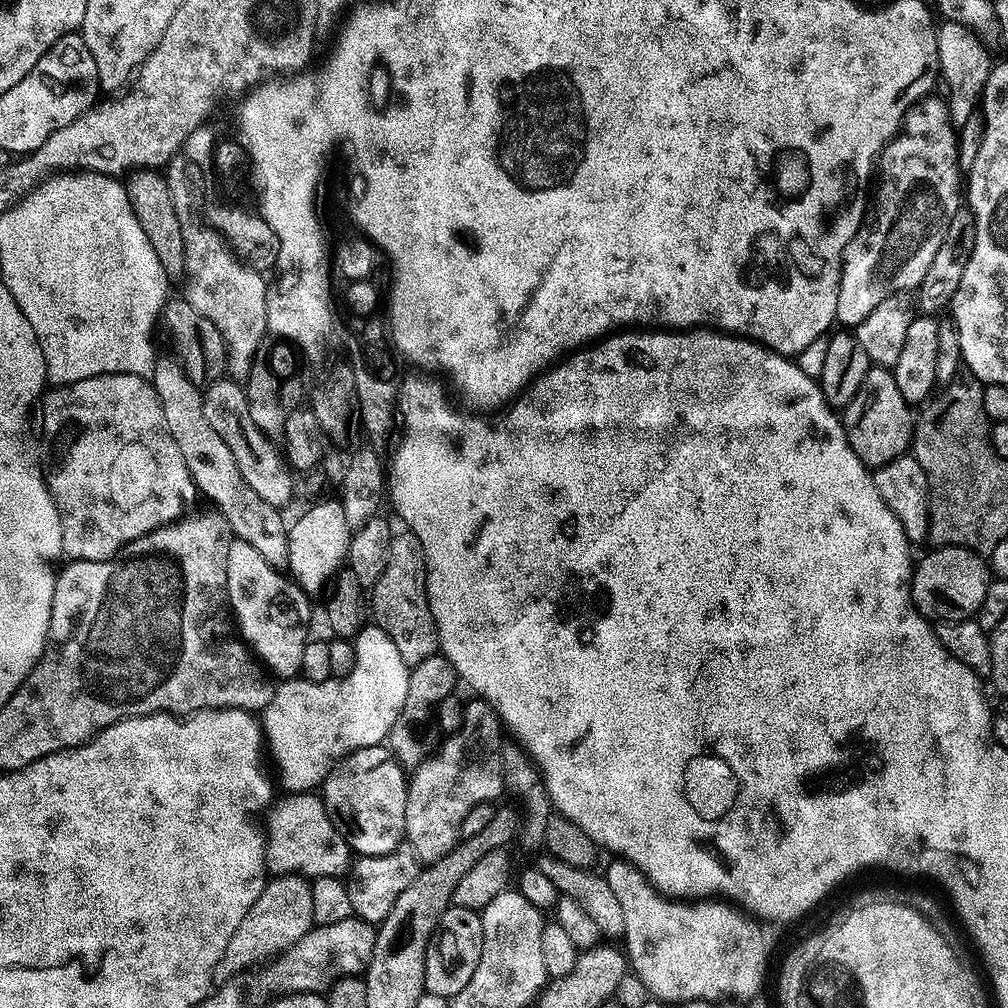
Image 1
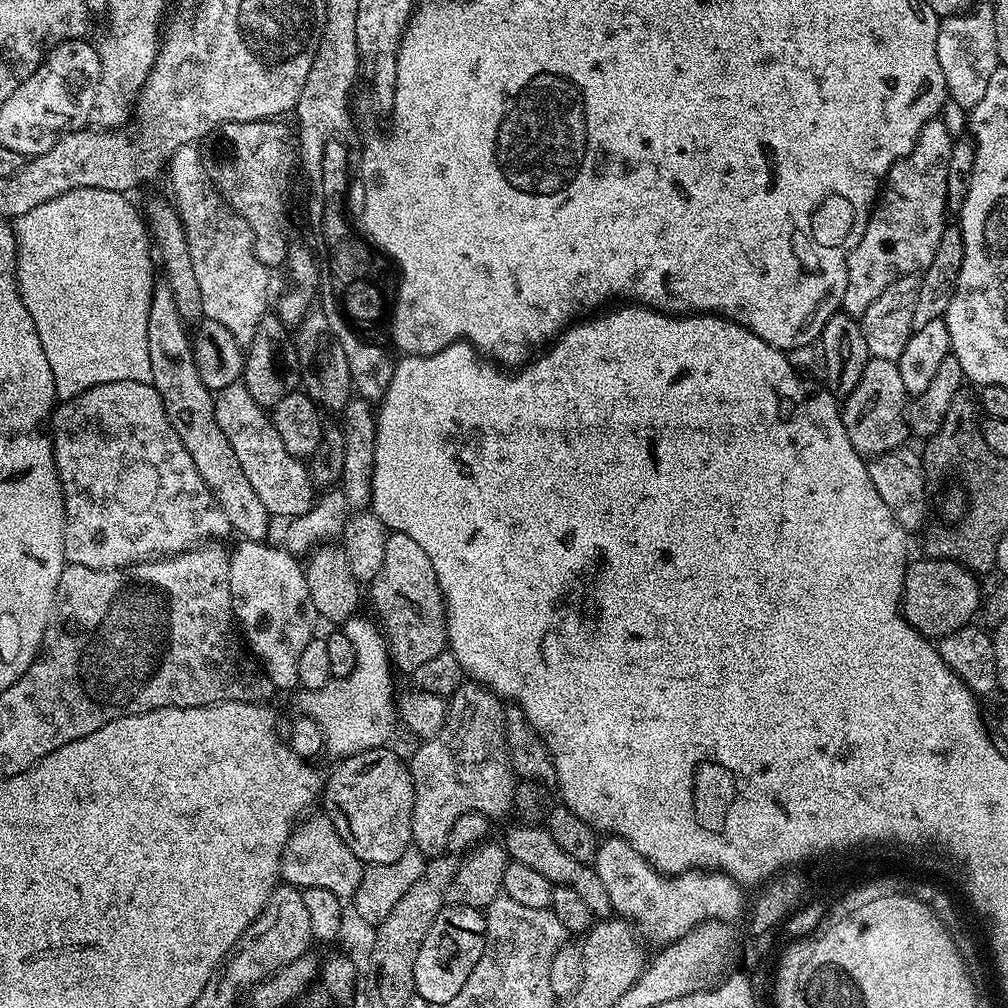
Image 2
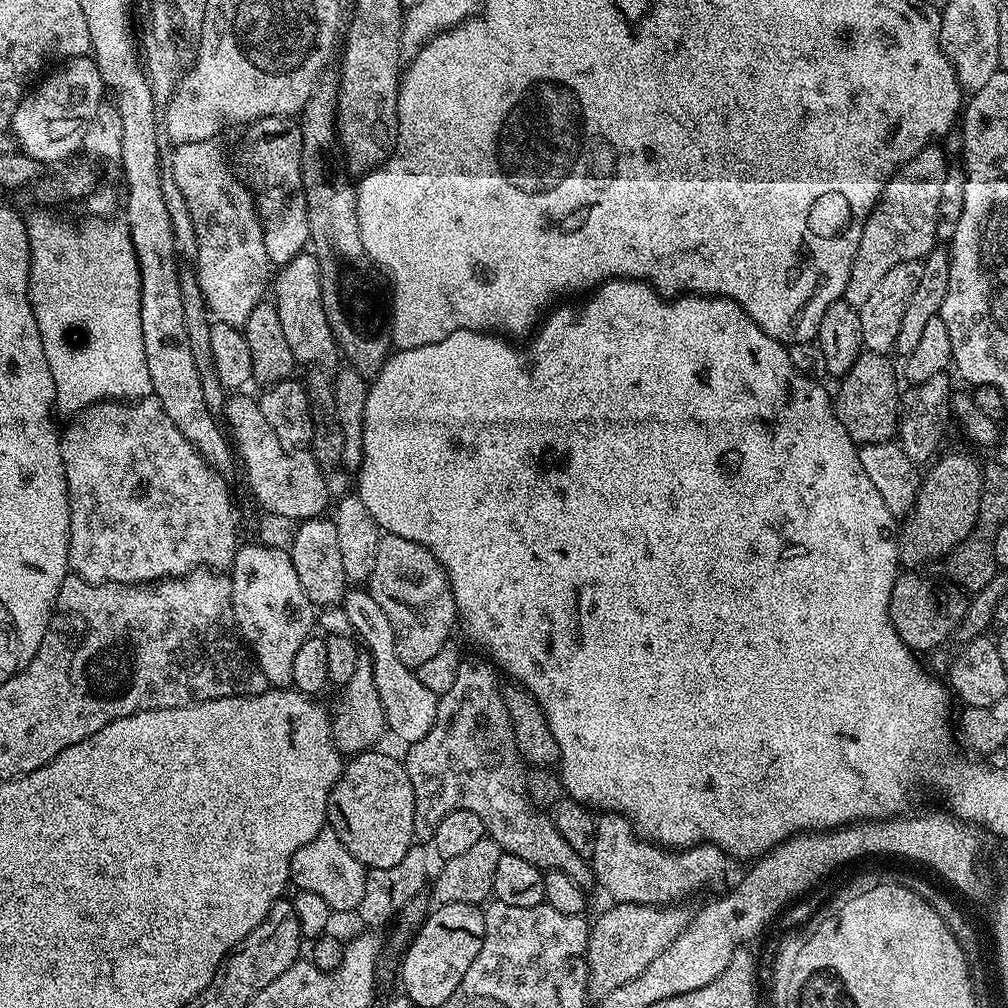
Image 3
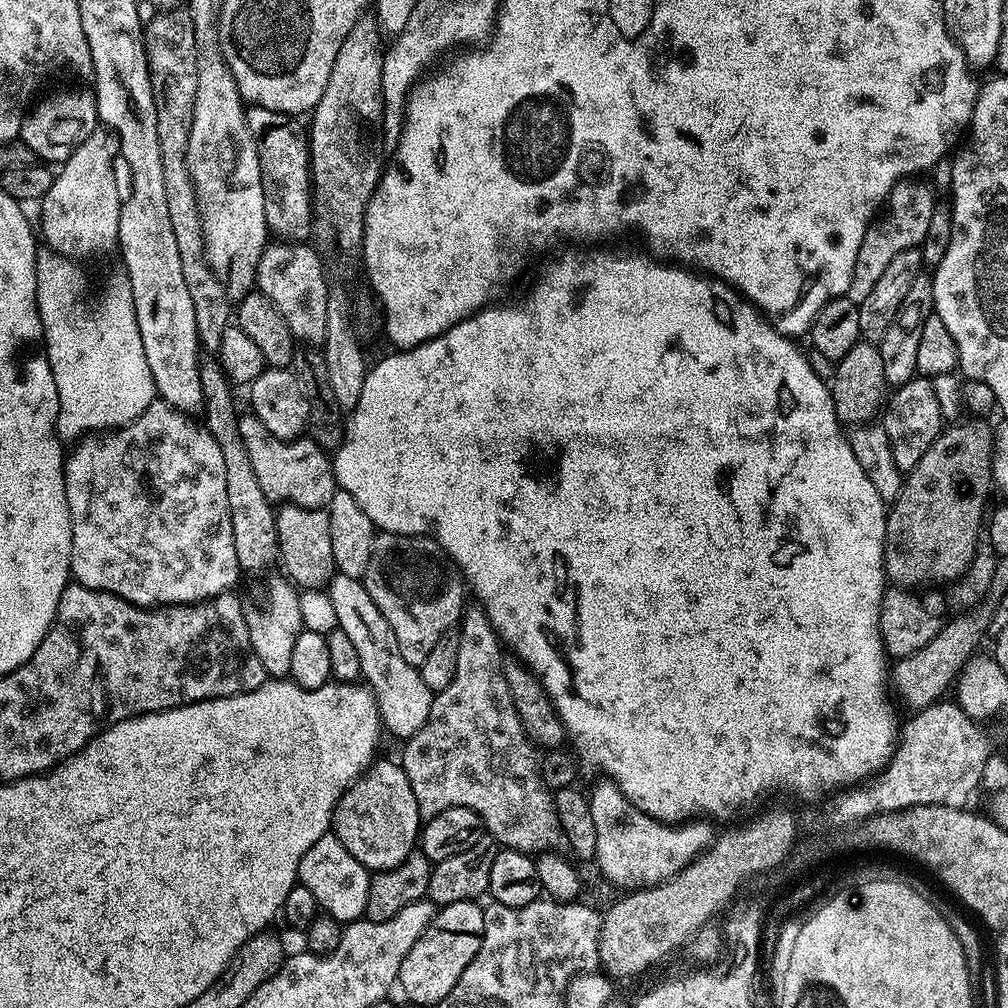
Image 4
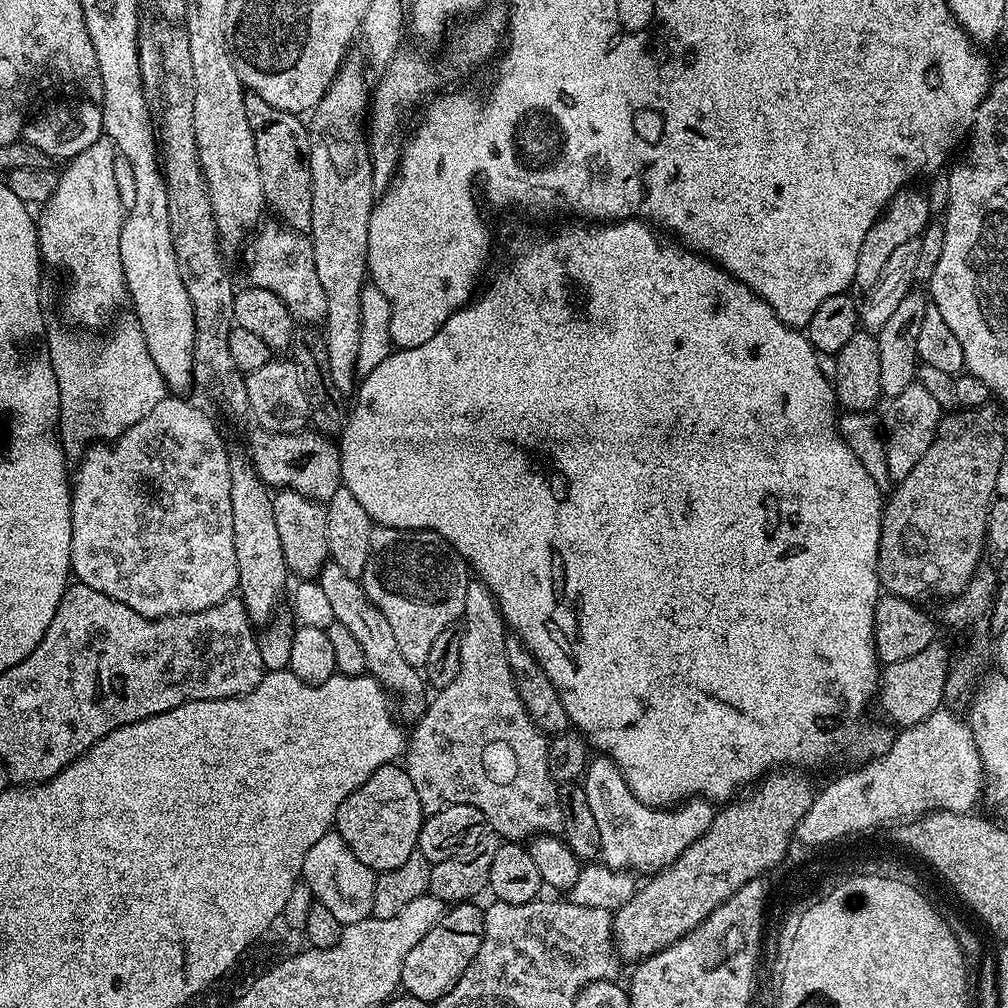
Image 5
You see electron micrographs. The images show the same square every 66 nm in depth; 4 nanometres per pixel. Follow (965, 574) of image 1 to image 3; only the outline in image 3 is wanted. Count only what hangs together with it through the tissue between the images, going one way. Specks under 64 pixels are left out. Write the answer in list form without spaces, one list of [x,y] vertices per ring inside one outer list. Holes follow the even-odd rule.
[[[908,570],[897,575],[890,594],[888,613],[896,635],[902,638],[904,645],[917,654],[923,654],[946,643],[948,635],[951,632],[953,635],[959,629],[964,618],[966,596],[951,582],[945,583],[943,588],[924,576],[915,576],[916,574],[915,571]]]

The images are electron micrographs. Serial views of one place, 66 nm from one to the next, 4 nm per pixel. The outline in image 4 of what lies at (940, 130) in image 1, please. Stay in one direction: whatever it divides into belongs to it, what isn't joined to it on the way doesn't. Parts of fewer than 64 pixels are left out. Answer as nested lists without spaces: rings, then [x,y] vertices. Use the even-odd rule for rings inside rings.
[[[905,178],[895,184],[882,205],[882,211],[868,225],[862,238],[858,258],[854,262],[854,274],[850,278],[850,286],[846,293],[848,299],[859,306],[866,298],[866,294],[874,290],[874,282],[882,278],[882,273],[885,272],[886,266],[890,266],[890,258],[894,258],[894,254],[902,254],[902,250],[921,247],[937,201],[937,197],[932,196],[931,186],[923,184],[920,178]]]

